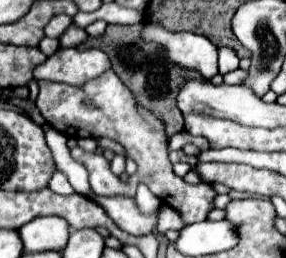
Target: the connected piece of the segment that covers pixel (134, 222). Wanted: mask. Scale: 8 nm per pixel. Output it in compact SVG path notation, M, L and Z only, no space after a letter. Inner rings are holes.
M92 195L92 199L114 219L114 223L120 229L134 236L150 234L156 227L158 215L142 215L136 209L134 199L130 199L130 197L100 197L100 195Z

